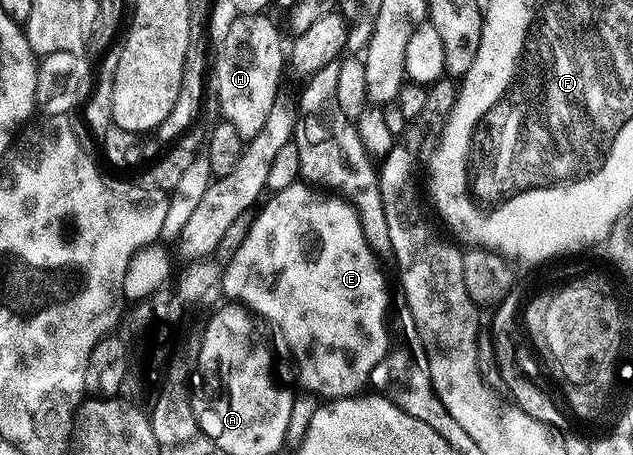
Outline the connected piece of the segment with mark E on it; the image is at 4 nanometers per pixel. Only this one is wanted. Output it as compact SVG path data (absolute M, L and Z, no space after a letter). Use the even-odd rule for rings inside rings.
M297 182L286 186L286 190L271 193L259 205L246 238L224 266L219 287L224 288L229 301L243 304L280 327L296 359L301 389L319 398L339 400L342 396L357 395L368 375L385 363L390 352L388 284L379 263L362 234L360 219L351 204L337 195L321 194L315 187Z

